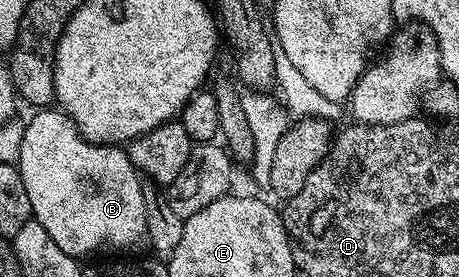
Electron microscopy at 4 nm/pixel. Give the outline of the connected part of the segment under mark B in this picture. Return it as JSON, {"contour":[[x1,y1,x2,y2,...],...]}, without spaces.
{"contour":[[43,107,38,110,39,113,30,122,29,120,23,126,23,138,21,139,21,155,17,162,21,179,25,179,25,191,29,191,29,203,31,204,31,215,34,220,49,231,53,243,65,251,65,255,76,259,84,259,90,253,107,253,110,249,131,249,134,245,144,244,147,241,147,200,143,194,144,182,141,180,139,170,135,169,131,160,127,158,126,148,119,145,98,145,92,141,86,141,79,133,79,128,74,125,67,117,67,114,55,107]]}

